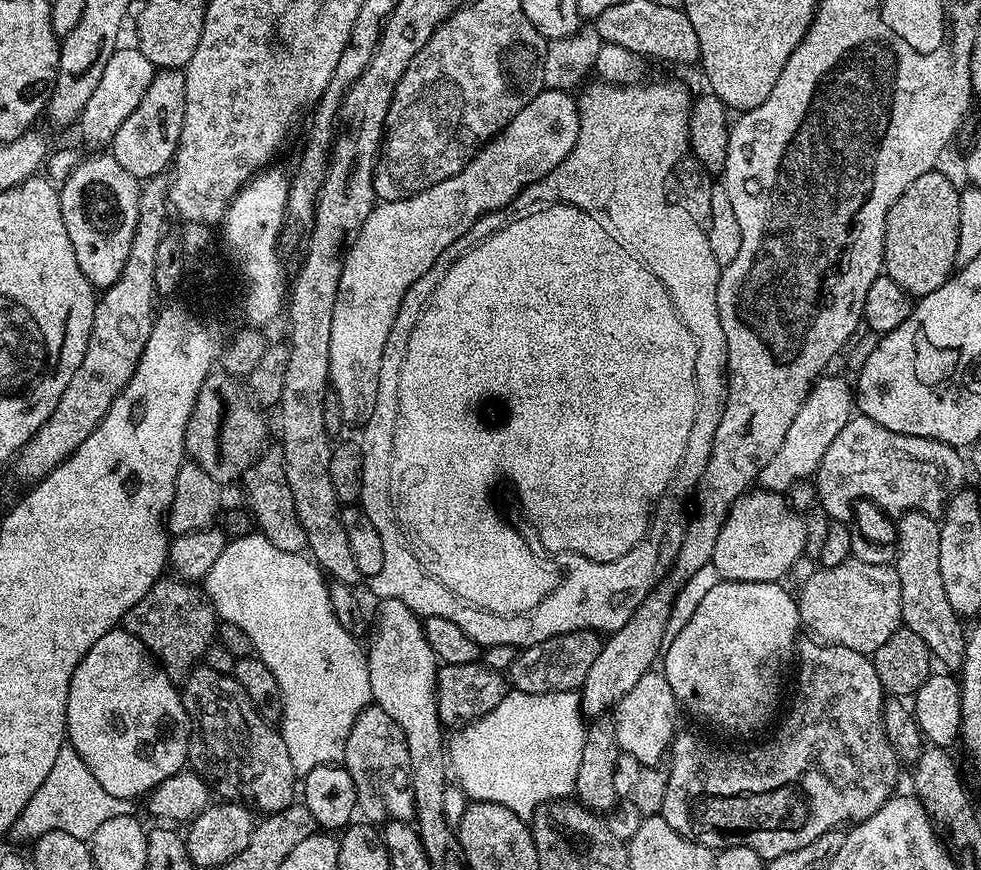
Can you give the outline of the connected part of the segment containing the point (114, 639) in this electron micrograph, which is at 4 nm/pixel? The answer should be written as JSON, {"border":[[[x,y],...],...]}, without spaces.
{"border":[[[117,626],[102,634],[102,638],[98,638],[98,642],[90,646],[82,662],[78,662],[74,678],[70,678],[66,736],[71,747],[78,750],[82,762],[98,770],[101,780],[116,780],[117,789],[137,788],[141,794],[151,792],[166,778],[185,767],[189,731],[181,689],[168,677],[148,647],[138,638],[134,638],[134,634],[125,632],[123,627]]]}

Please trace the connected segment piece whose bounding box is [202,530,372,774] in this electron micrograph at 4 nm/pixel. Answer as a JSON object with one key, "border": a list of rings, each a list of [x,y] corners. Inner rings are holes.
{"border":[[[252,531],[248,536],[229,539],[221,556],[210,566],[202,587],[221,621],[228,621],[246,632],[252,651],[278,678],[282,690],[282,714],[278,721],[280,737],[290,750],[290,762],[303,774],[318,766],[343,761],[346,738],[362,709],[372,704],[368,658],[361,641],[345,630],[334,614],[328,593],[329,581],[307,555],[278,550],[274,542]]]}

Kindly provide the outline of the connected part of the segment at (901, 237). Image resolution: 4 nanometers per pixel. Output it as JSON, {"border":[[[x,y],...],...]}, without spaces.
{"border":[[[933,170],[922,174],[922,178],[914,178],[914,182],[906,186],[902,198],[898,198],[894,206],[890,206],[884,231],[883,271],[890,278],[894,278],[894,282],[898,282],[898,286],[902,286],[902,290],[906,290],[909,296],[919,298],[938,290],[938,286],[946,283],[957,267],[959,201],[957,185],[952,185],[951,178],[943,176],[940,170]]]}

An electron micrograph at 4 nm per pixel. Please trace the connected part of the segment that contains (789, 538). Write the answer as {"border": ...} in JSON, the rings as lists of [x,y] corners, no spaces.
{"border":[[[754,488],[739,497],[728,511],[726,522],[719,531],[715,542],[712,564],[723,580],[730,581],[770,581],[777,583],[791,573],[794,562],[803,556],[805,548],[805,524],[803,517],[778,492]]]}

